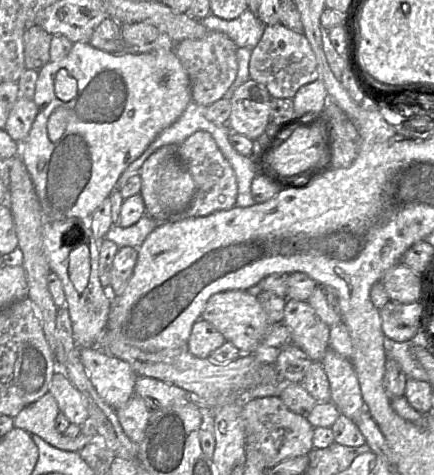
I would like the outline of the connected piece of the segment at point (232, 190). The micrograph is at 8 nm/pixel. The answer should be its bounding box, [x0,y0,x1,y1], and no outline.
[166,131,238,222]

